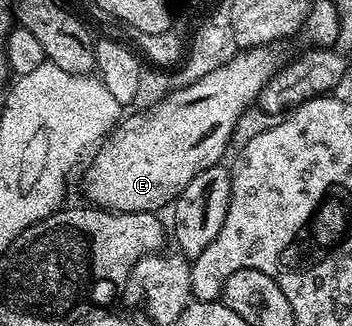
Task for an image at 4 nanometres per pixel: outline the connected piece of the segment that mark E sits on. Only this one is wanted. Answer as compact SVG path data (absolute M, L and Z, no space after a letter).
M269 45L238 50L225 64L219 65L194 84L170 90L170 95L159 100L154 107L137 111L134 115L126 114L92 152L93 160L85 175L89 195L93 198L90 200L104 210L123 213L157 213L162 210L160 207L168 208L176 203L183 189L187 189L187 185L191 185L191 181L195 181L203 169L216 167L224 160L221 158L225 150L230 150L236 123L242 114L258 102L261 90L279 70L279 62L272 55L272 50L274 48Z

